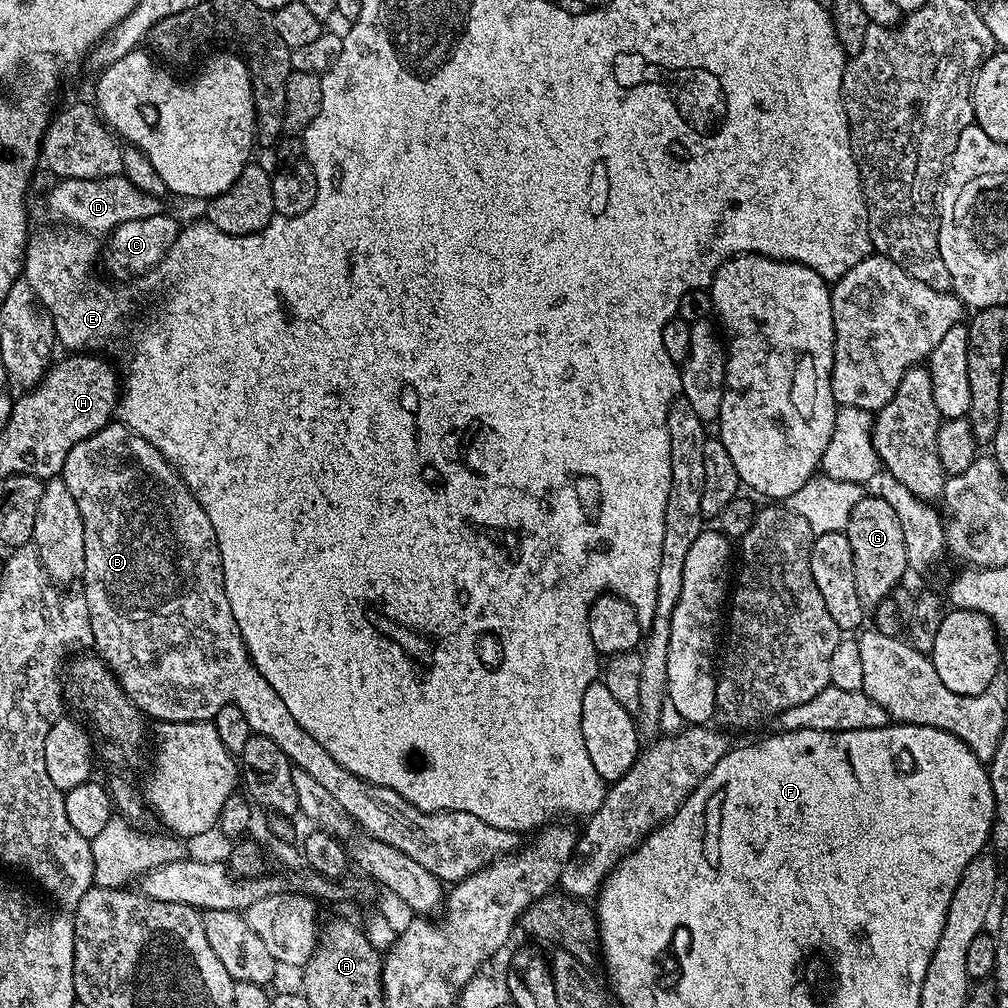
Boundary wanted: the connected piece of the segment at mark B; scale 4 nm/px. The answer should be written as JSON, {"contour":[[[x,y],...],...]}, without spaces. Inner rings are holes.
{"contour":[[[119,422],[110,423],[102,430],[95,432],[90,438],[78,442],[78,446],[74,446],[74,450],[70,450],[70,454],[66,454],[62,478],[66,482],[66,490],[70,490],[70,498],[74,498],[74,502],[78,502],[78,514],[82,514],[82,526],[84,527],[84,575],[82,577],[84,589],[82,589],[82,595],[90,614],[90,626],[94,630],[95,655],[108,665],[122,686],[122,690],[130,698],[130,702],[134,706],[138,706],[138,710],[143,712],[145,717],[152,719],[153,716],[156,722],[178,724],[212,722],[215,721],[218,710],[222,710],[227,704],[233,704],[235,708],[246,714],[246,722],[250,722],[255,735],[265,736],[278,742],[278,746],[282,746],[282,750],[290,757],[293,765],[306,770],[306,774],[310,774],[310,778],[315,778],[330,793],[330,798],[334,798],[334,802],[338,802],[338,806],[344,808],[345,814],[356,824],[358,822],[364,827],[361,829],[367,835],[394,846],[394,850],[400,850],[402,854],[406,854],[406,858],[414,858],[414,862],[418,862],[418,866],[426,866],[426,870],[430,870],[430,874],[434,874],[445,885],[456,885],[460,880],[466,879],[467,876],[481,871],[488,864],[492,864],[500,856],[515,853],[521,847],[521,837],[517,833],[498,830],[494,826],[482,822],[482,818],[474,818],[474,814],[423,812],[415,808],[406,798],[398,795],[392,788],[379,788],[377,784],[366,783],[362,778],[350,774],[350,770],[346,770],[338,762],[334,762],[334,758],[330,758],[330,754],[326,754],[326,750],[320,743],[310,734],[306,734],[306,730],[302,730],[302,726],[298,726],[298,722],[294,722],[294,718],[290,714],[290,710],[286,710],[286,704],[282,702],[282,698],[278,698],[278,694],[270,686],[270,682],[266,682],[264,675],[254,666],[254,662],[248,656],[248,648],[244,645],[244,639],[238,630],[238,622],[234,622],[234,614],[230,610],[230,602],[226,598],[220,547],[216,541],[214,526],[210,526],[210,518],[206,518],[206,510],[202,510],[200,503],[196,501],[190,489],[185,486],[184,481],[180,478],[180,473],[168,463],[168,459],[149,440],[143,440],[137,432],[131,432]]]}

